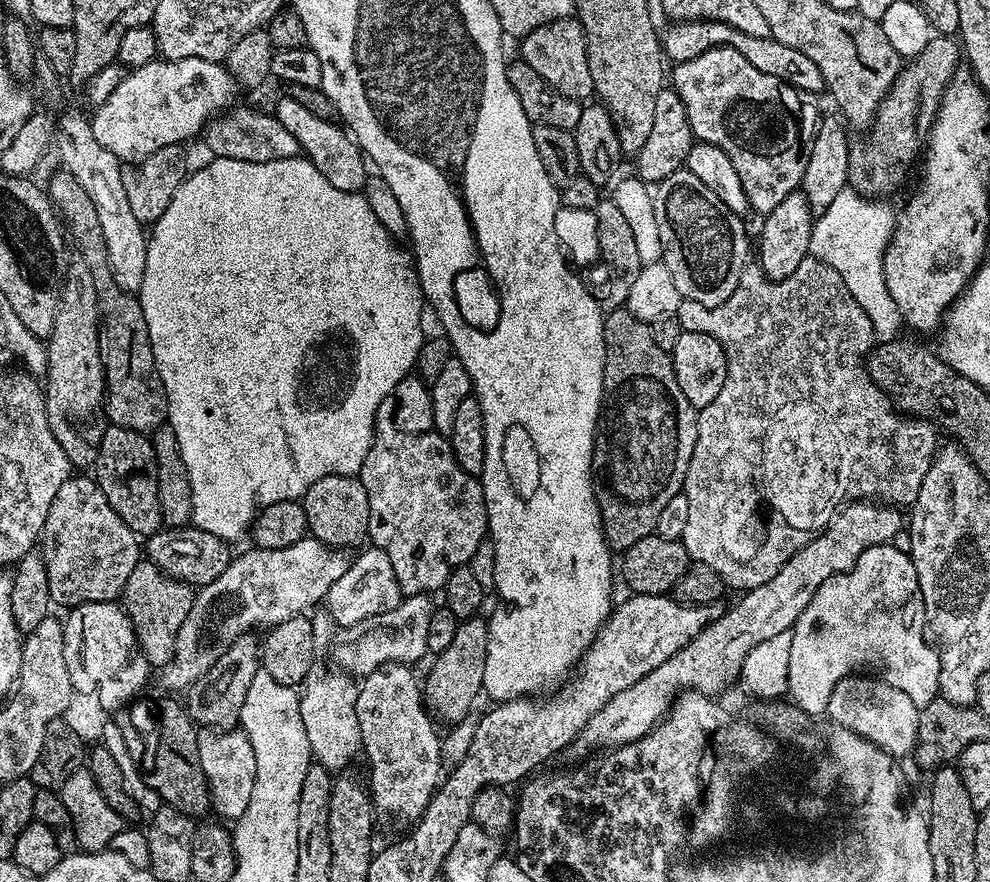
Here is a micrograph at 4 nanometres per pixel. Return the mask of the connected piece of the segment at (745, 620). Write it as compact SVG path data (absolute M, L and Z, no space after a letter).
M879 502L845 503L832 517L827 528L819 532L809 544L802 546L802 550L798 550L798 554L794 554L794 558L790 558L790 562L779 565L772 578L762 582L762 586L747 589L741 595L744 597L733 608L729 607L714 623L707 624L685 648L678 650L678 654L674 654L674 658L670 658L666 662L662 662L662 666L650 670L650 674L646 674L646 678L638 678L638 682L634 682L634 686L626 686L626 690L614 694L614 698L610 698L610 702L606 702L606 706L602 706L602 710L598 710L598 714L594 714L594 718L590 718L590 722L586 722L586 726L578 737L578 744L584 748L600 747L600 750L620 748L624 744L642 738L651 728L655 728L657 724L661 723L667 717L668 711L675 704L676 698L681 692L694 691L700 692L703 696L715 697L716 692L722 691L730 680L735 681L739 677L742 666L746 662L746 654L750 654L750 650L754 650L754 646L774 638L774 634L782 634L794 627L796 619L802 614L802 610L806 610L806 606L810 606L810 598L814 598L818 586L822 586L822 582L826 582L826 578L851 570L854 562L858 562L862 550L895 541L897 539L895 536L899 532L901 535L902 520L900 524L900 516L896 512L899 511L895 507L885 506Z

